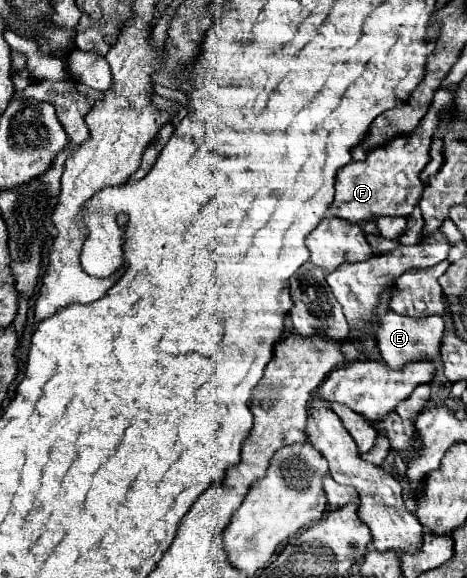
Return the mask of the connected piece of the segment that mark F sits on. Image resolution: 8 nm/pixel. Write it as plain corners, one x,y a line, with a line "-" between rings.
433,101
433,107
430,106
427,114
414,131
411,139
409,137
393,137
389,141
385,141
383,145
377,145
373,149
369,149
367,153
367,159
363,163
347,163
343,169
339,169
337,173
337,183
335,183
335,201
331,205
331,215
337,215
337,217
343,217
351,223
361,223
361,221
367,221
371,219
371,215
401,215
401,217
407,217
413,207
421,201
421,195
423,195
423,181
421,181
421,171
425,169
425,165
429,163
429,151
422,150
409,150
410,145
416,144
416,141
421,140
427,142
433,137
433,131
437,124
436,118
441,117
441,113
445,113
449,109
449,105
435,105

